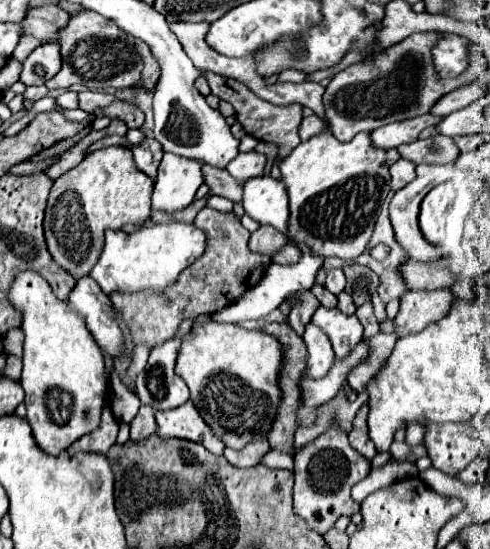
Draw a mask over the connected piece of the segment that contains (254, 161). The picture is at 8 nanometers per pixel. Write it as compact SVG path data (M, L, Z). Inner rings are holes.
M248 151L248 153L238 153L236 159L232 159L226 167L226 171L238 179L240 183L244 183L250 177L258 177L264 173L266 167L266 155L258 153L258 151Z

